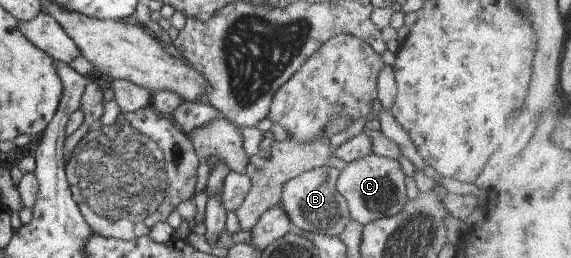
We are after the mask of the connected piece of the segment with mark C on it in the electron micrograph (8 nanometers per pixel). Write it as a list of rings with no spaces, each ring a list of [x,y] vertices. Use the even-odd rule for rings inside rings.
[[[373,153],[344,165],[344,169],[339,171],[335,188],[344,198],[349,213],[348,218],[365,226],[382,217],[398,215],[398,211],[409,200],[406,197],[405,178],[395,159]]]

